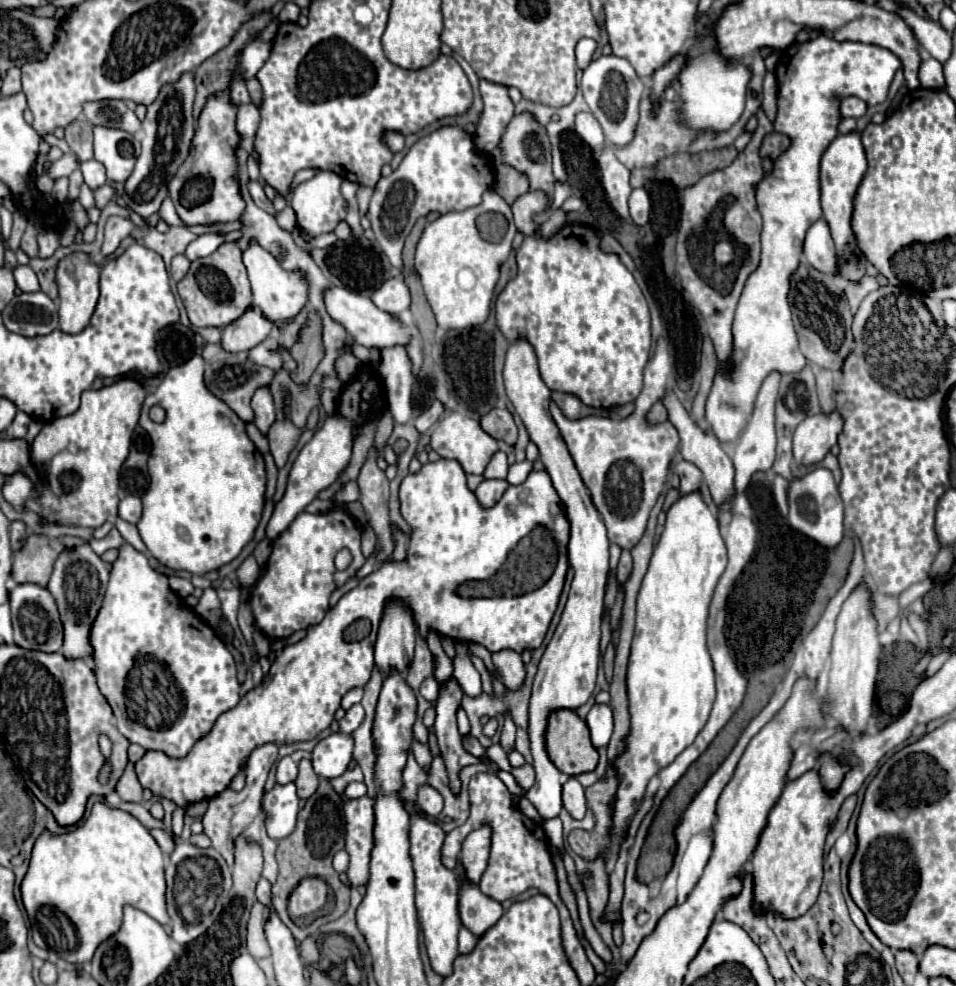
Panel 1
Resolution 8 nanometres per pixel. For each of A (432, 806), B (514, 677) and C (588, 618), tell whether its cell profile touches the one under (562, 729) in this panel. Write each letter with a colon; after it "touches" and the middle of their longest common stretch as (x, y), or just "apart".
A: apart
B: apart
C: touches (544, 736)

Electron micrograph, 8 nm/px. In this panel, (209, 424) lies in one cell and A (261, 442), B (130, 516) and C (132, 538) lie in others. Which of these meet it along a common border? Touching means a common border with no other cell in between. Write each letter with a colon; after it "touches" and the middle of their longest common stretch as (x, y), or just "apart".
A: touches (252, 441)
B: touches (142, 510)
C: touches (142, 539)

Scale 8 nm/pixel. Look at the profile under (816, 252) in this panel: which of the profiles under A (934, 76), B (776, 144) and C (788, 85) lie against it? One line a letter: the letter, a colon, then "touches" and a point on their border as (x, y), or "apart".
A: apart
B: apart
C: touches (805, 235)

